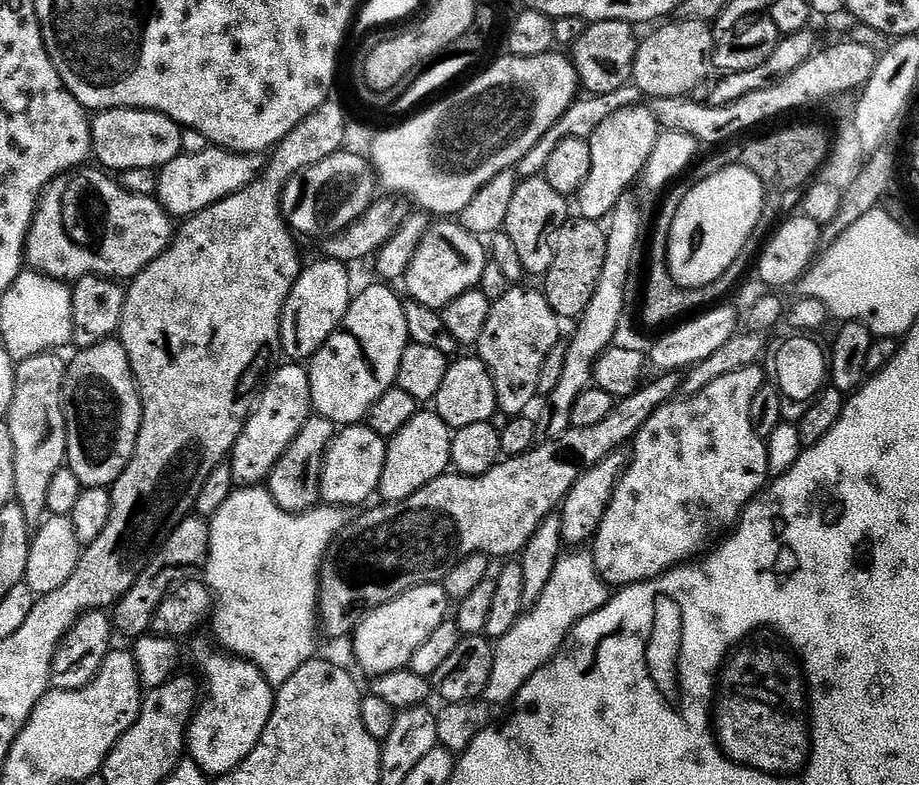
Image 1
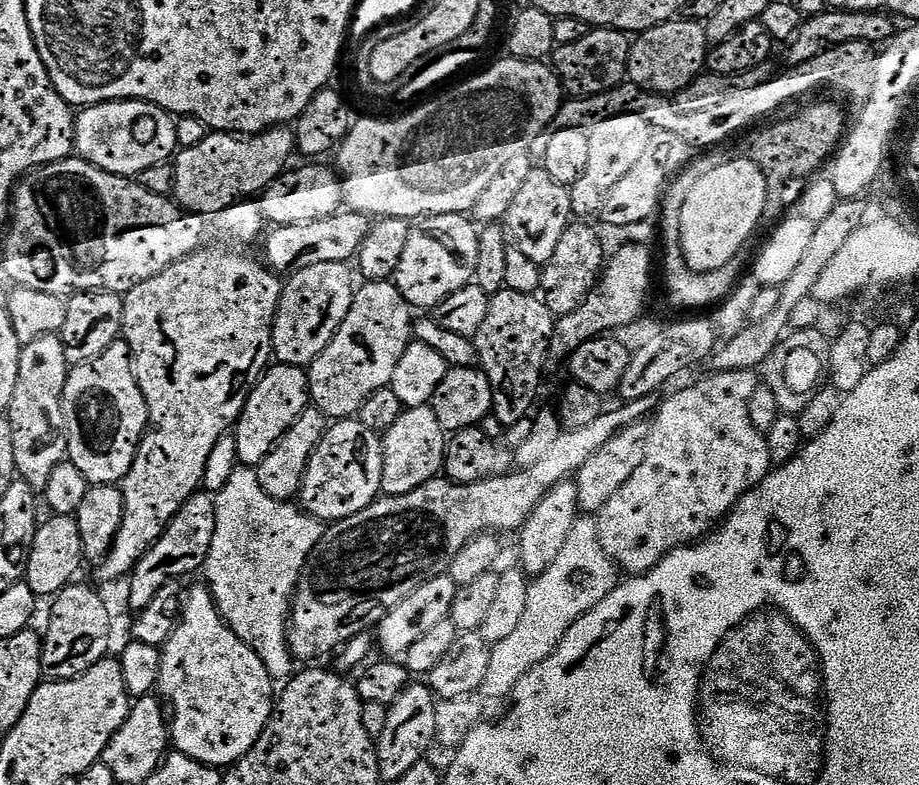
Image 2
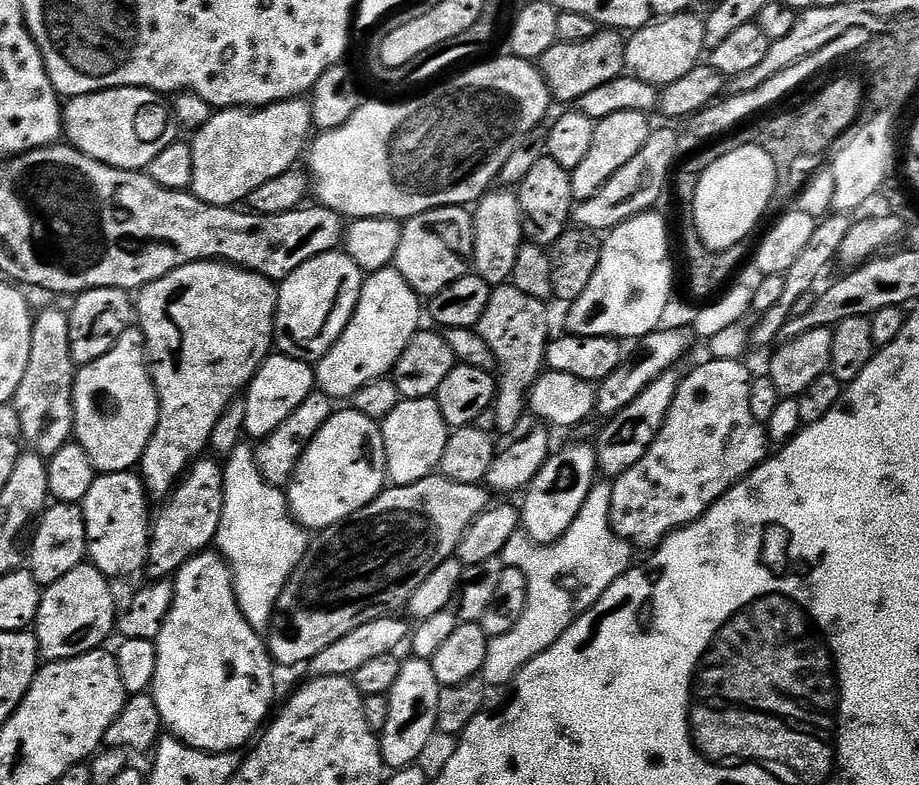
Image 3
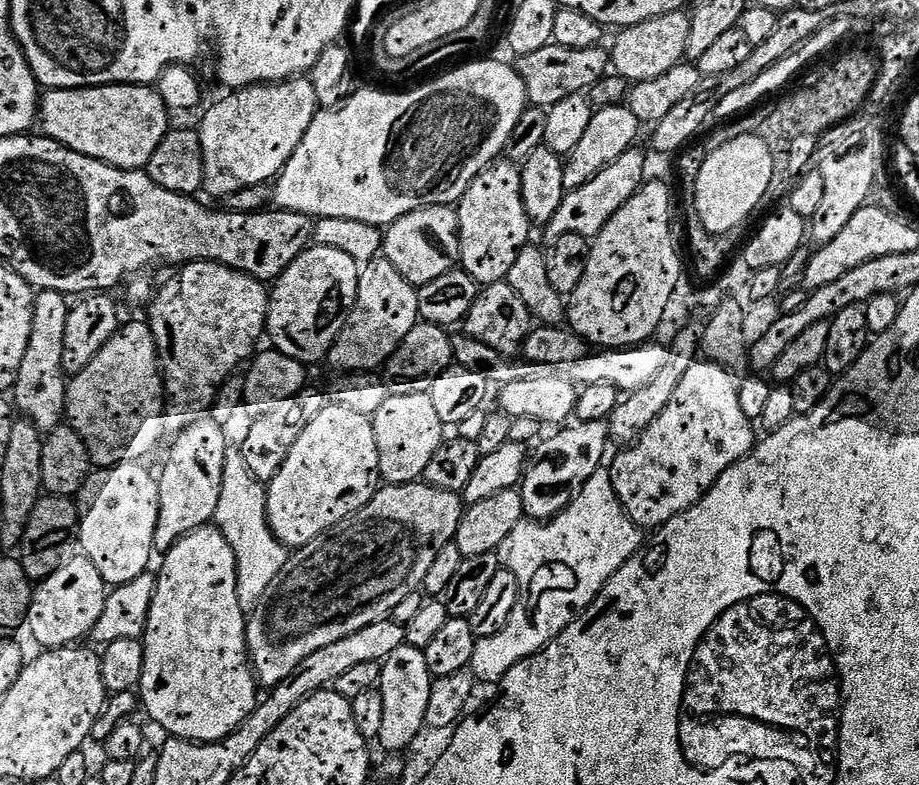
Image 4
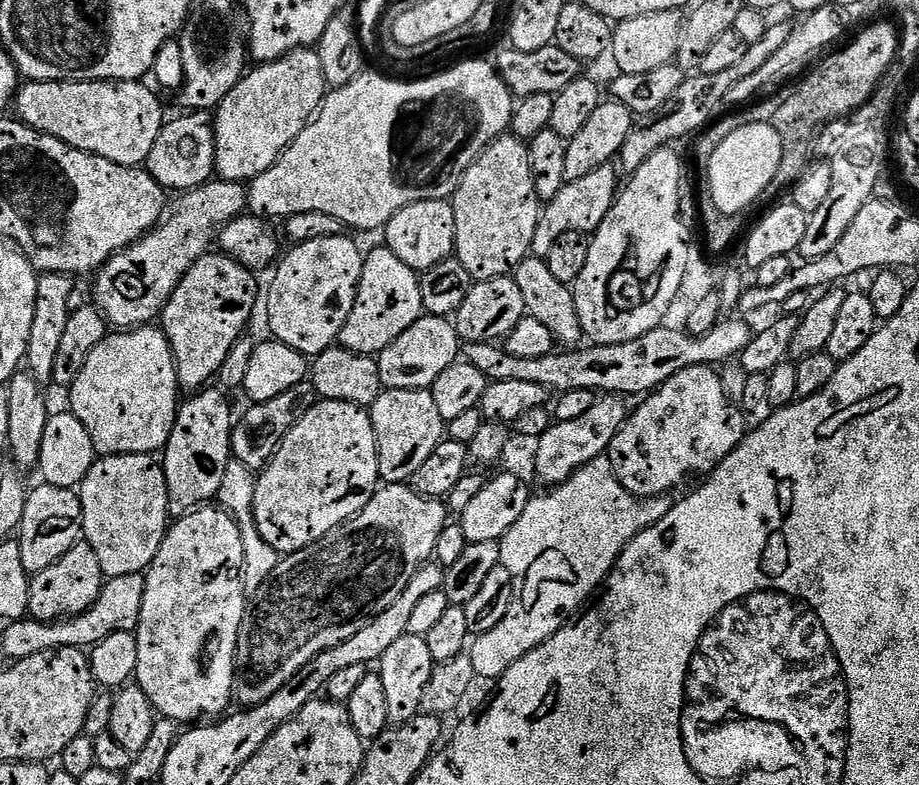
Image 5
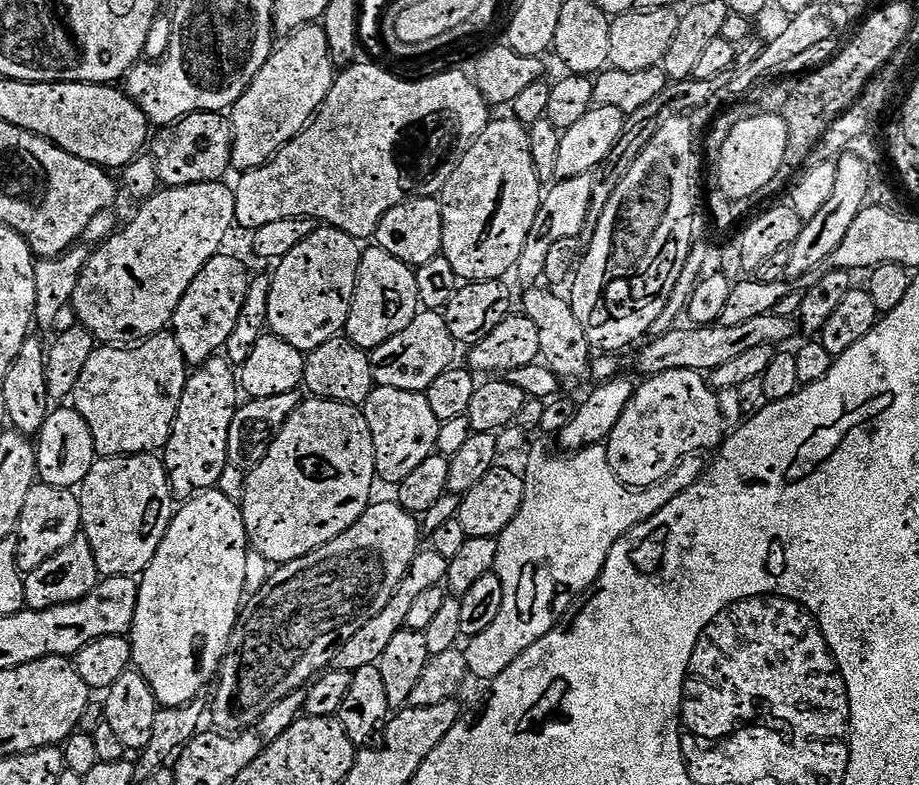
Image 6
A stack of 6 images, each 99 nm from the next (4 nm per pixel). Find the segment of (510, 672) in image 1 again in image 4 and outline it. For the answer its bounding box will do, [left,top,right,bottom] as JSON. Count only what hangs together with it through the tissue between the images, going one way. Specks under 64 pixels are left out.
[470,467,646,685]

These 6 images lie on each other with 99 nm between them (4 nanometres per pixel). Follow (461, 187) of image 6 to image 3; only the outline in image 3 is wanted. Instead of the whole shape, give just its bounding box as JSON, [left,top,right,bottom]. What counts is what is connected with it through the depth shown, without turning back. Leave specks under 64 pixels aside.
[472,190,526,286]

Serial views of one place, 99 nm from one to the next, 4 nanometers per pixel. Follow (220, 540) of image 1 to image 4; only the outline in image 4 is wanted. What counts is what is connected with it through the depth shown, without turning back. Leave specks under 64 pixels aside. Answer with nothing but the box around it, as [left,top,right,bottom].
[214,446,290,610]

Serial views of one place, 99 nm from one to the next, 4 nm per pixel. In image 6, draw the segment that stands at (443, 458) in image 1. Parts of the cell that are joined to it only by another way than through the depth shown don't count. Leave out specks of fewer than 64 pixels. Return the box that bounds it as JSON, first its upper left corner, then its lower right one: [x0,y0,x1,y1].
[362,387,442,486]

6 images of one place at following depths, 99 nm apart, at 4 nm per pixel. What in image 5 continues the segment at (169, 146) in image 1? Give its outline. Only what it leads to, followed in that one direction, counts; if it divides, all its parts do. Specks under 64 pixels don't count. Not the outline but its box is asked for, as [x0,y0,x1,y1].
[14,80,166,168]

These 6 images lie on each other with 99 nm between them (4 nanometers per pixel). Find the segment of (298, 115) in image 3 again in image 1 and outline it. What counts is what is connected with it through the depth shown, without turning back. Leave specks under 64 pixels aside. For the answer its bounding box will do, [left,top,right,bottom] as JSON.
[158,146,265,218]

